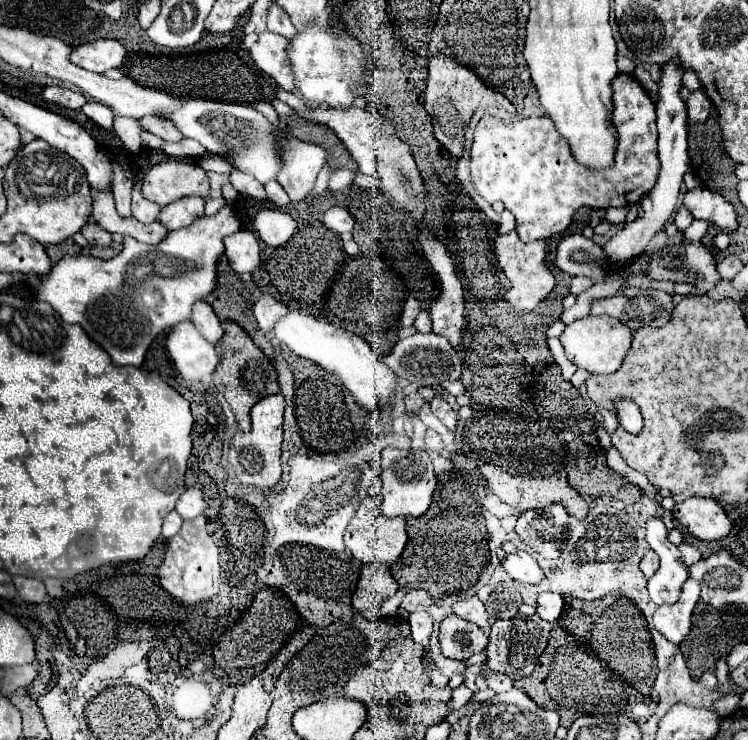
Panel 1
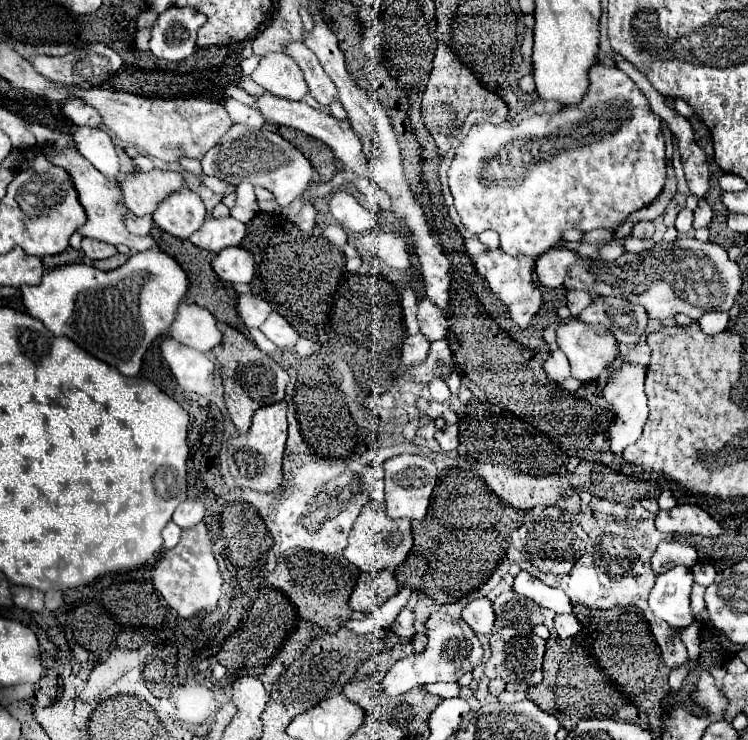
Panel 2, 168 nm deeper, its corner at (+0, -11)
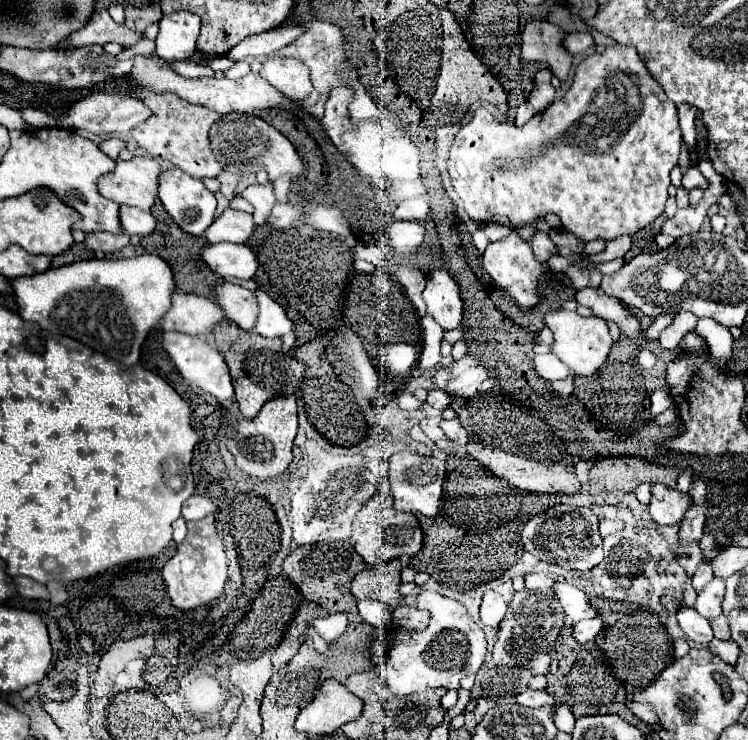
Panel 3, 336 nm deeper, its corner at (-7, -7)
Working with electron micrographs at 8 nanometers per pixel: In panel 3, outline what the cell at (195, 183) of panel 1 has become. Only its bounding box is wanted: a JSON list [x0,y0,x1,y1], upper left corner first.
[99,157,163,211]

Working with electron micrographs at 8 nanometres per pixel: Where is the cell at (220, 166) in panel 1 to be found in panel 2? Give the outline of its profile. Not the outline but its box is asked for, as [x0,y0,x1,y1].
[202,123,314,207]

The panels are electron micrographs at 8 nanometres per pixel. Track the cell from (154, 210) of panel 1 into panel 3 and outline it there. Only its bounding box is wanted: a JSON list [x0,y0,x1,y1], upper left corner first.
[121,207,155,235]

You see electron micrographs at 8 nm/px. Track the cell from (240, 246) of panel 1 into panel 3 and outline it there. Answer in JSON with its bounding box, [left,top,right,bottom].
[203,243,259,279]

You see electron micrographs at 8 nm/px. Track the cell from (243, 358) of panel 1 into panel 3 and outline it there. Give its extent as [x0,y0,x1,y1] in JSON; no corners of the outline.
[213,321,293,419]

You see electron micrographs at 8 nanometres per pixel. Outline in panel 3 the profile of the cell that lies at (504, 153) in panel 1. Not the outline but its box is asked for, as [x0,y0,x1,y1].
[449,45,681,241]

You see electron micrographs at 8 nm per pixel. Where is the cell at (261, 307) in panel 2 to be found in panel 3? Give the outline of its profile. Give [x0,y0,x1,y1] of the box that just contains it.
[215,283,259,331]

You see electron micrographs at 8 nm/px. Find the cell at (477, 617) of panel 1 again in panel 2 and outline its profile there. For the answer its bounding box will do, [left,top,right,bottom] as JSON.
[462,597,494,633]

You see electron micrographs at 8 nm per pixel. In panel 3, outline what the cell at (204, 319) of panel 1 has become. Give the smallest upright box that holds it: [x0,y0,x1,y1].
[161,293,227,337]

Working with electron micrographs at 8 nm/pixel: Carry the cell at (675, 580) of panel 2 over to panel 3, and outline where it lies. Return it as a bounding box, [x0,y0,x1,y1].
[675,601,713,645]

